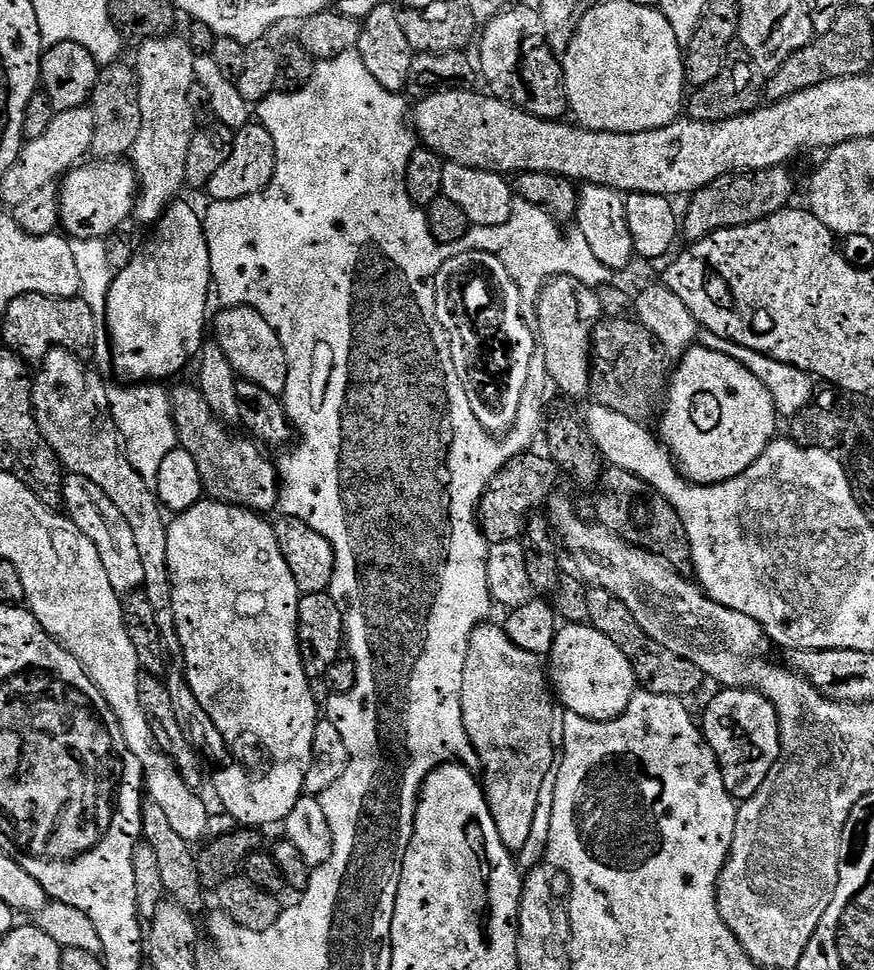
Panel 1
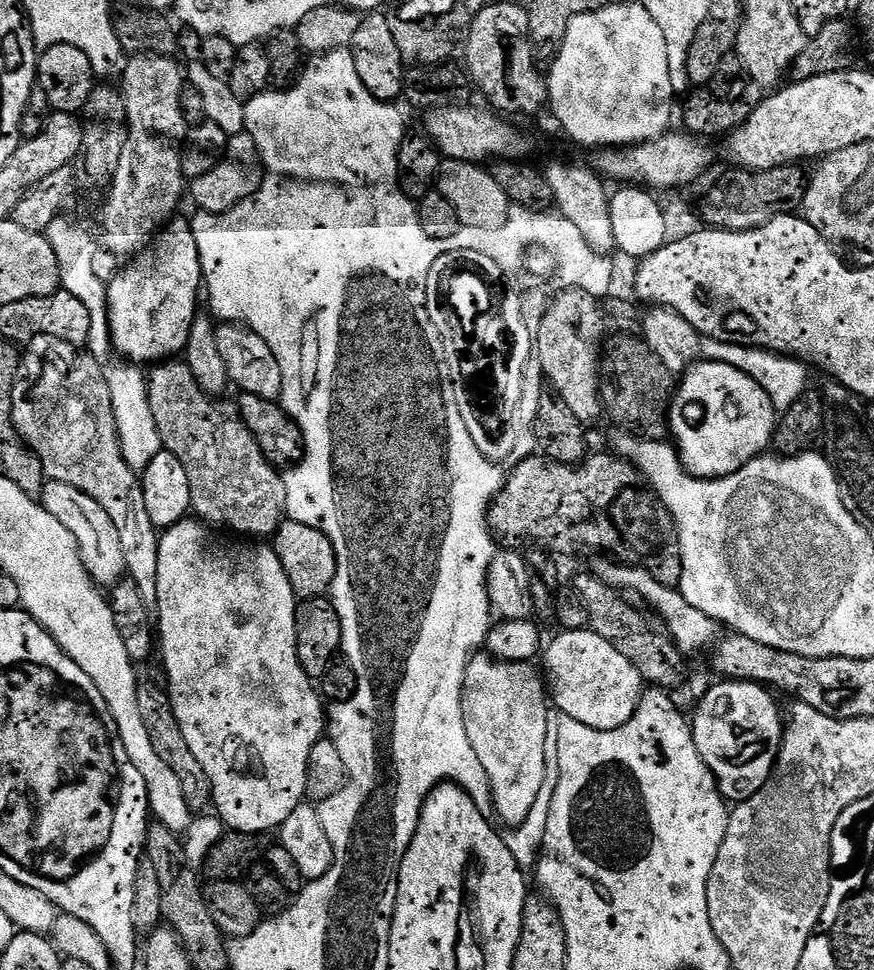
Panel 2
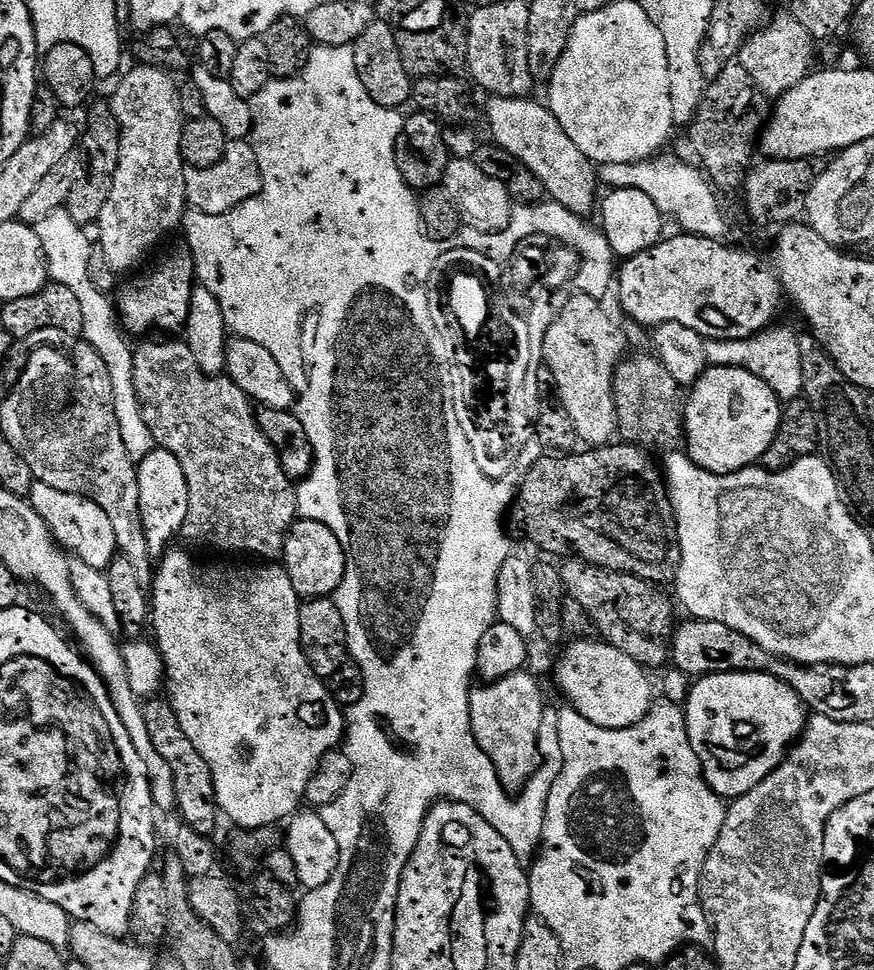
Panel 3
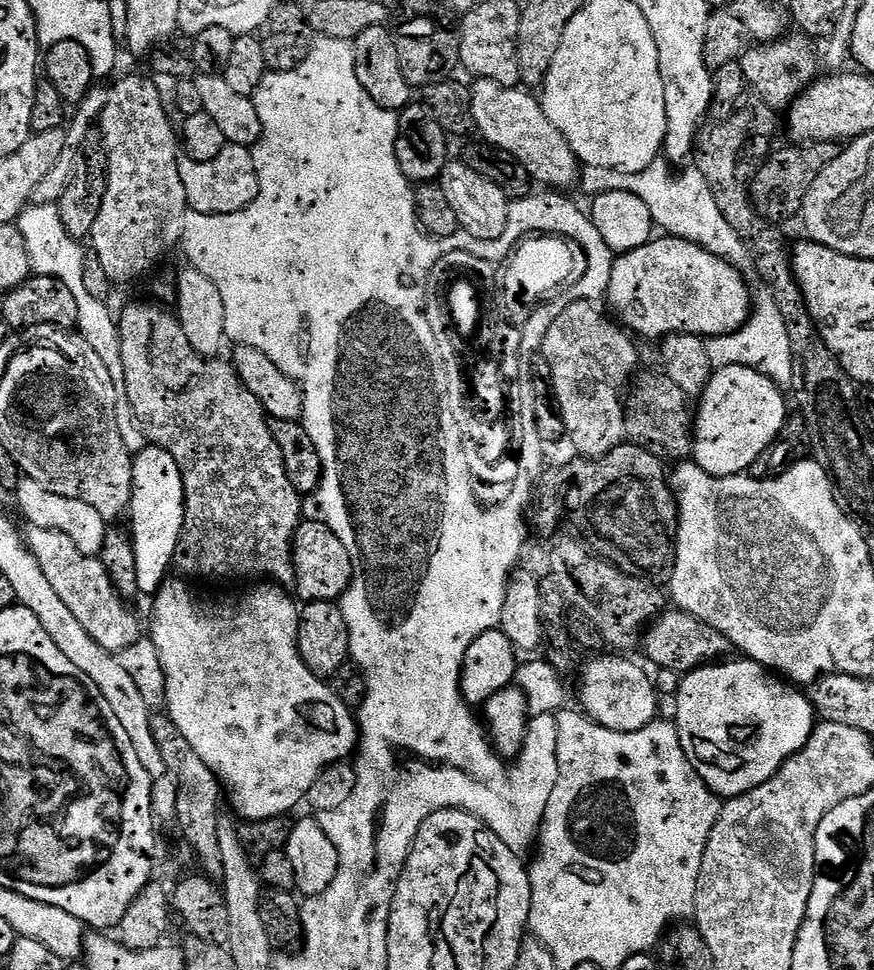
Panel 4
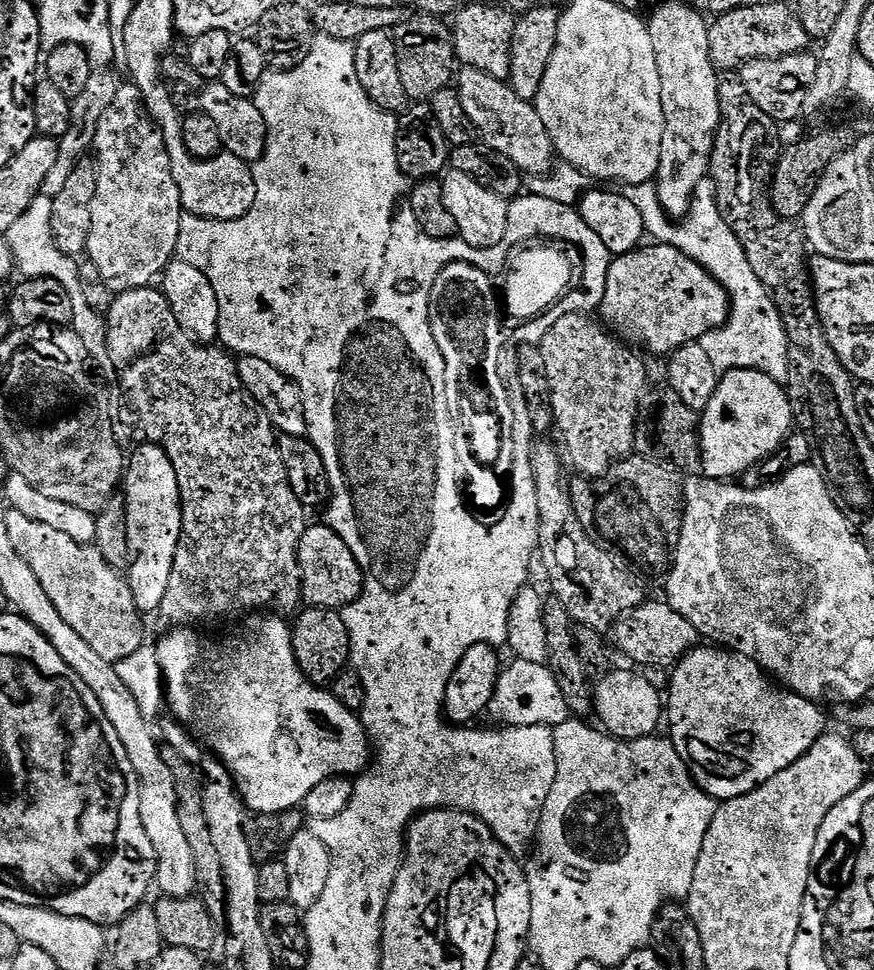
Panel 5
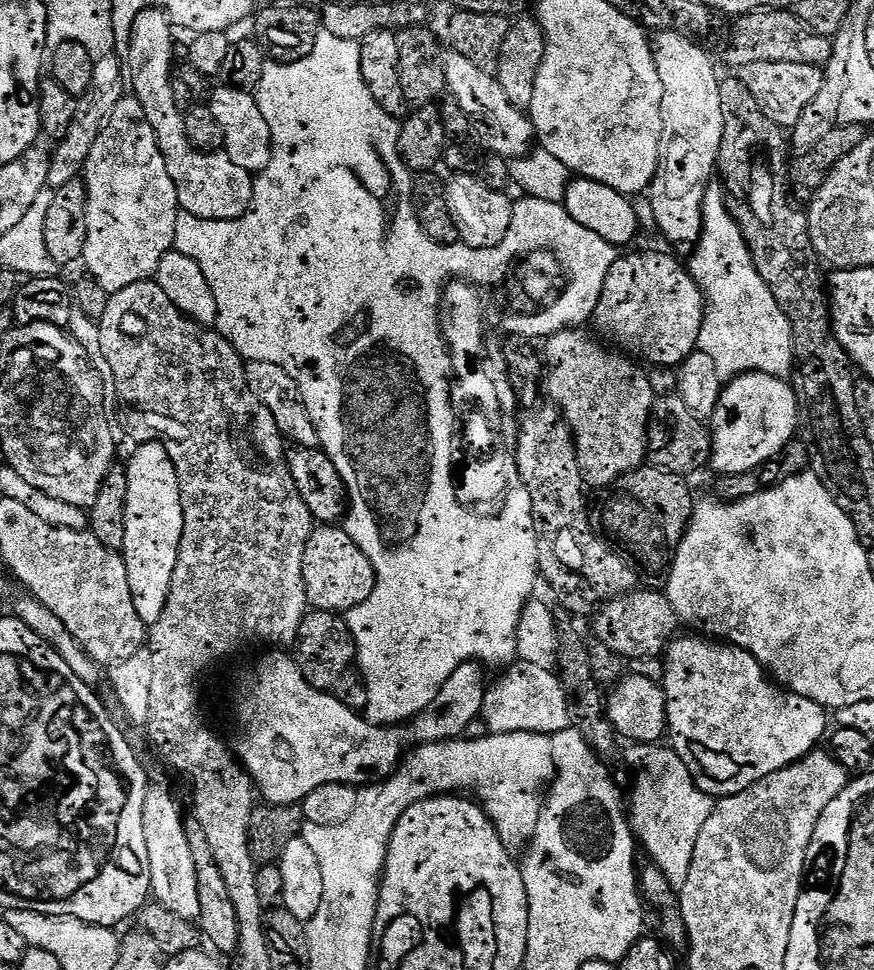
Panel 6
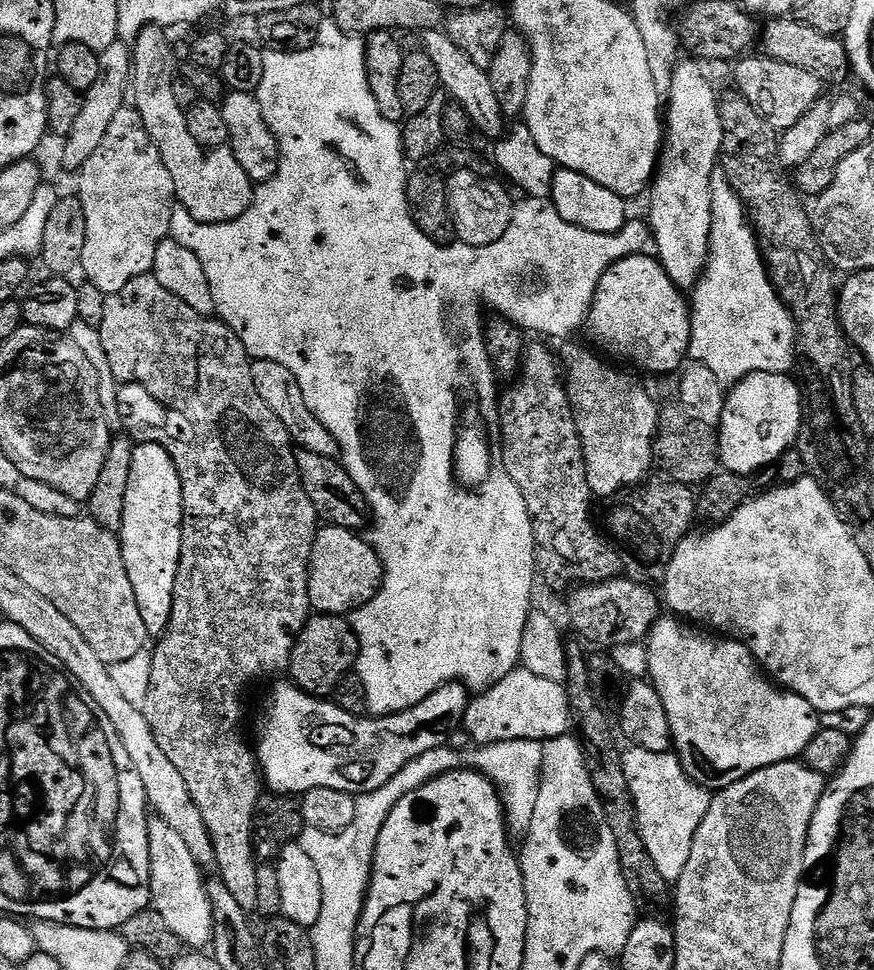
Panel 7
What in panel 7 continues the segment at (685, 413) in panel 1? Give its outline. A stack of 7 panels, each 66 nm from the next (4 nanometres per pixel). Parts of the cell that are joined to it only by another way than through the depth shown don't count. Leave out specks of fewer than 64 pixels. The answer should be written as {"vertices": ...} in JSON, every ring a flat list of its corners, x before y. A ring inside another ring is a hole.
{"vertices":[[759,372,731,385,718,425,718,451,723,471,751,477,759,468,775,465,797,443,803,419,802,389,791,375]]}

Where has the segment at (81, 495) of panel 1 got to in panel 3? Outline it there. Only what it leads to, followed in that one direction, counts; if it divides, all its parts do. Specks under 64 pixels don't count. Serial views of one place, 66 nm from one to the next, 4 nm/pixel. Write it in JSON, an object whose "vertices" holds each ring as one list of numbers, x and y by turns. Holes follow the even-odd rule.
{"vertices":[[33,483,30,493,32,509,46,522,57,544,65,553,86,562,86,566,106,570,118,556,114,525,106,518,106,510,78,494,54,490,54,486],[73,552,73,553,72,553]]}

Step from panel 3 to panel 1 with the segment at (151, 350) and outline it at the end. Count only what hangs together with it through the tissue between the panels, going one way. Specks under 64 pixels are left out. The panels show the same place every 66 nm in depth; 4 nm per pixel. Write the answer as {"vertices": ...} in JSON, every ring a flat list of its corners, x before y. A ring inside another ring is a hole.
{"vertices":[[191,387,171,389,172,421,179,447,185,448,190,458,197,463,205,493,222,504,232,504,235,508,246,508,257,514,268,514,278,504,280,481,277,465,271,464,251,439,239,440,231,436,228,433,231,431,208,409,208,403,200,396,199,387]]}

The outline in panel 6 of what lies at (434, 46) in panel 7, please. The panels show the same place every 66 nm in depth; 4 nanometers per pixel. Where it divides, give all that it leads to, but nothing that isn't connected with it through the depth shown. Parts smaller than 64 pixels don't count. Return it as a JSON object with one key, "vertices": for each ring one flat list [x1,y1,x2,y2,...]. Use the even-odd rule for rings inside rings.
{"vertices":[[451,50,445,51,443,58,447,91,458,102,458,106,470,114,476,123,477,133,481,137,484,135,483,147,505,158,525,156,527,152,533,151,536,132,532,129,529,113,510,103,495,75,487,67,470,62,470,58]]}

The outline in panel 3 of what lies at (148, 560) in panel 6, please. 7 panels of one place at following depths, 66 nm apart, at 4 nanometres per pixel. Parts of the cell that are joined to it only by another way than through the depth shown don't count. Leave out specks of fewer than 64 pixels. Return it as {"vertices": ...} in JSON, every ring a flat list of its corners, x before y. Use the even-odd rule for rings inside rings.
{"vertices":[[153,448,146,458,138,462,138,502,142,514,142,526,146,534,146,546,154,558,164,555,173,543,175,536,181,535,186,514,188,513,188,491,186,490,186,474,182,474,182,466,178,458,165,448]]}

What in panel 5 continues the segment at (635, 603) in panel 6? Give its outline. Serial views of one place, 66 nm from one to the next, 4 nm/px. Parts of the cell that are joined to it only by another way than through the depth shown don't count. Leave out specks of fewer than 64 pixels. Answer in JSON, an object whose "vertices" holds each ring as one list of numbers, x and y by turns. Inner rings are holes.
{"vertices":[[649,598,644,603,639,604,633,612,623,613,611,625,612,636,610,632,610,640,616,643,616,648,624,656,629,656,636,665,641,669,647,670,649,668,663,668,665,670,671,669,673,666,680,663,680,659,686,655,687,652,692,651,701,643,702,637,698,630,687,620,682,618,682,614,678,614,678,610,674,610,663,599,655,600]]}

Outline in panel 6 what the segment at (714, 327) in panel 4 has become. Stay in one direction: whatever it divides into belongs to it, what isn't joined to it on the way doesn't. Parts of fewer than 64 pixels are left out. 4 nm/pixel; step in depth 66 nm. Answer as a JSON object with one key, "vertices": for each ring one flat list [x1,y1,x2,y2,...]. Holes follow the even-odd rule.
{"vertices":[[632,252,629,256,621,255,614,266,610,266,610,274,606,274,606,286,602,286,602,298,598,298,594,324,600,327,601,337,609,336,604,338,629,357,645,356,650,363,665,364,672,370,689,354,697,351,696,343,702,330,705,307,704,291,685,265,683,268,674,257,664,252]]}

